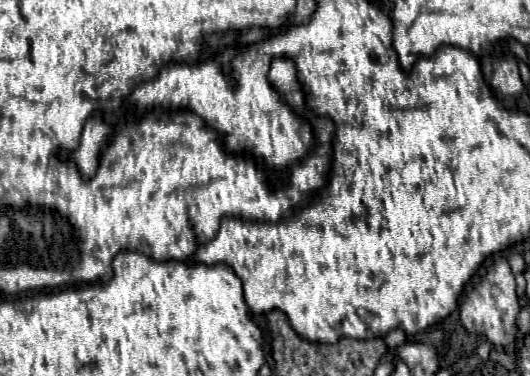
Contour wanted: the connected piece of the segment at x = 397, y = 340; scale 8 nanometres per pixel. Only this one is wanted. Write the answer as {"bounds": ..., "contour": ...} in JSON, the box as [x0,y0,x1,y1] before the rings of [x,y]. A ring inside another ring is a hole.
{"bounds":[384,330,406,348],"contour":[[[392,330],[390,334],[384,336],[384,342],[386,342],[388,348],[398,348],[398,346],[402,346],[406,342],[406,334],[402,330]]]}

